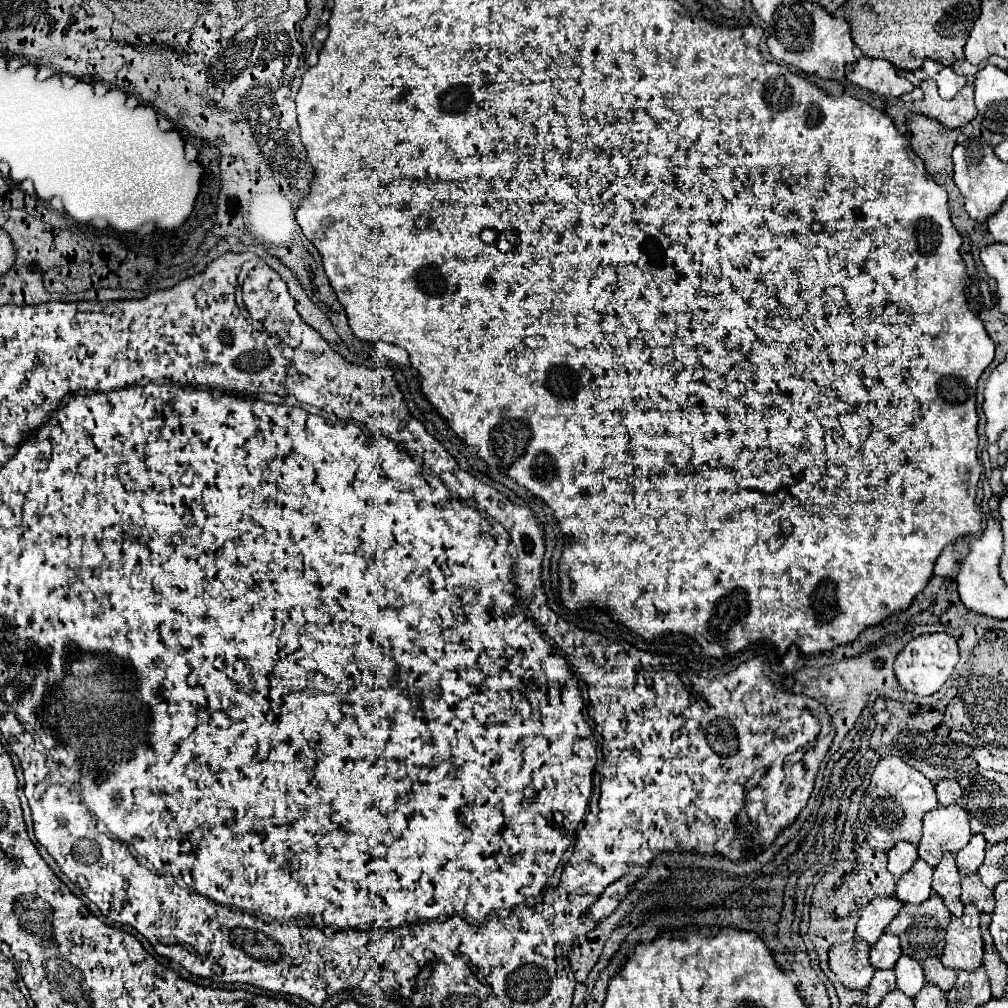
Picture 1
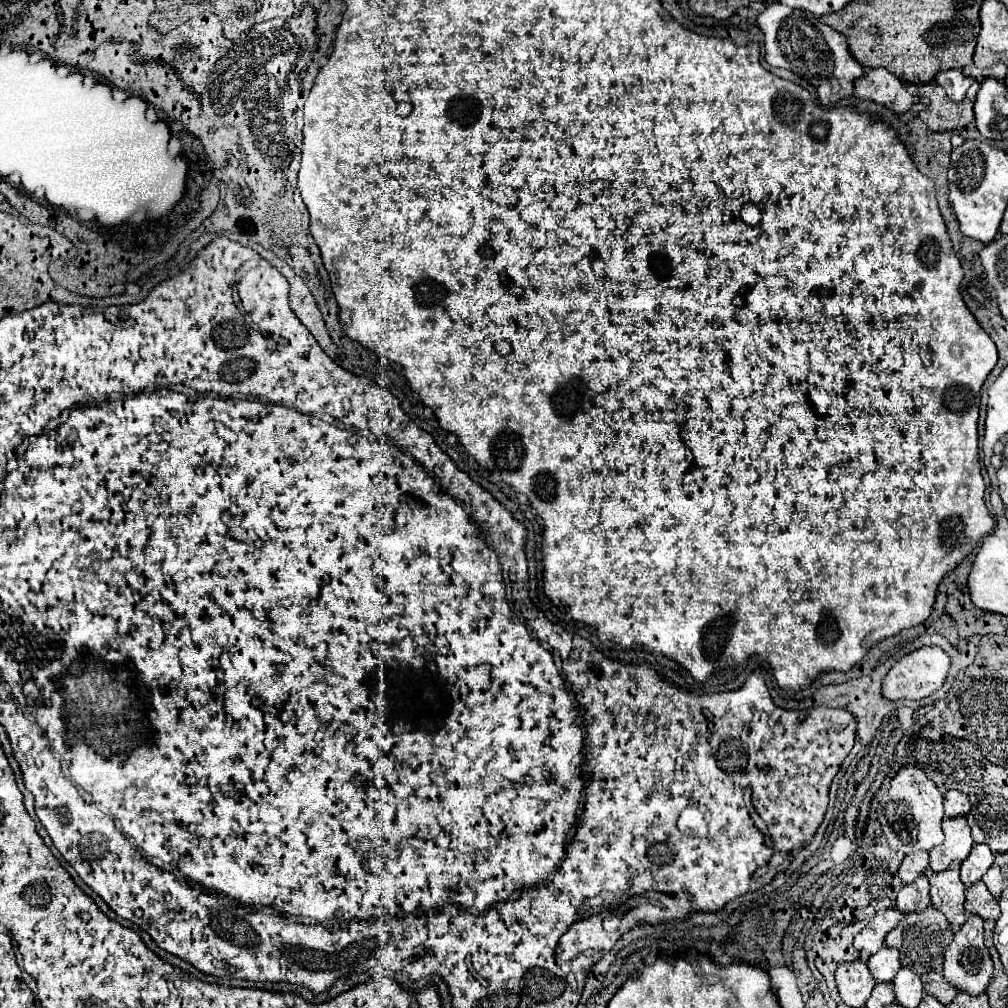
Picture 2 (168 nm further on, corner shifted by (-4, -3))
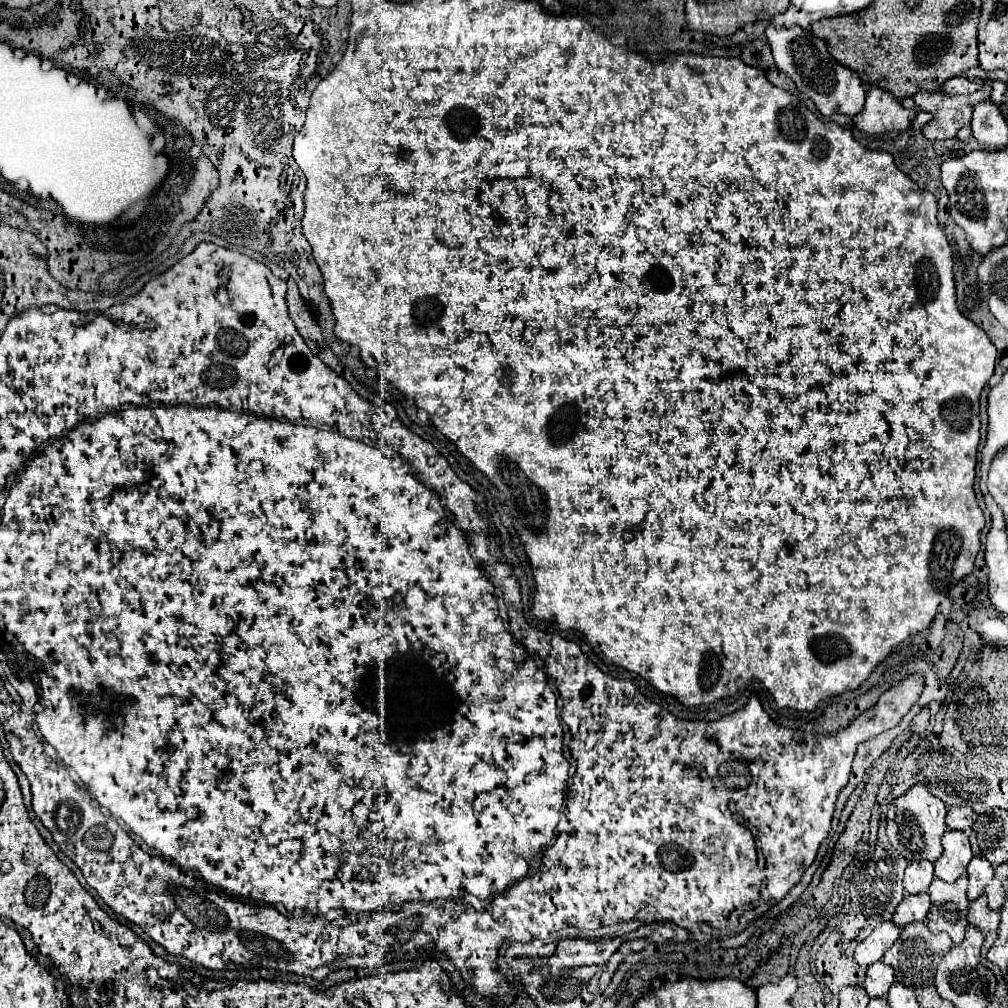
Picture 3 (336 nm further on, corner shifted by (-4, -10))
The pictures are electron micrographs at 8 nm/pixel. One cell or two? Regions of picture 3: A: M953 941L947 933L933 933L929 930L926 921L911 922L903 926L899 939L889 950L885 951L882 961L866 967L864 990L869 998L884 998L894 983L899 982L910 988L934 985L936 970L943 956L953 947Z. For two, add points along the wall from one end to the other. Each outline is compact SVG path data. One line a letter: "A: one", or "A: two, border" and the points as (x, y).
A: two, border (881, 961), (893, 968), (896, 981)

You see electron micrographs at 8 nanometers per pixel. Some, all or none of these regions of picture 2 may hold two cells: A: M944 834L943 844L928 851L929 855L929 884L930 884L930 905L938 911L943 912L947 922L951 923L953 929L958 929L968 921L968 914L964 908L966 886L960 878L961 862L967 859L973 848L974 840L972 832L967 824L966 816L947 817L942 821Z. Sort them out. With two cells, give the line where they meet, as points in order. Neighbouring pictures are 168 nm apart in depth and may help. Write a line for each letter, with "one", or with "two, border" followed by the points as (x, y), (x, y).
A: two, border (962, 861), (955, 859), (945, 870), (929, 873)

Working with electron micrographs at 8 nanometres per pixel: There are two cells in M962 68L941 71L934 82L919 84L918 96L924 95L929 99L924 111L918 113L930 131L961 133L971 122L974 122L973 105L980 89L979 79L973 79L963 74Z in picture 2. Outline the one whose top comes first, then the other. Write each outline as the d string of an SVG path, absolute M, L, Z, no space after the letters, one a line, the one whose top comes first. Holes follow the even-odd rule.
M962 68L941 71L934 79L940 87L944 87L948 99L961 102L966 97L969 87L974 83L972 77L964 75Z
M975 79L974 83L969 87L966 97L961 102L956 102L948 99L947 92L944 91L944 87L940 87L937 82L929 82L926 84L919 84L918 96L924 95L929 99L929 105L927 105L924 111L918 113L926 123L930 131L933 132L952 132L961 133L971 122L974 122L973 105L976 95L980 89L979 79Z

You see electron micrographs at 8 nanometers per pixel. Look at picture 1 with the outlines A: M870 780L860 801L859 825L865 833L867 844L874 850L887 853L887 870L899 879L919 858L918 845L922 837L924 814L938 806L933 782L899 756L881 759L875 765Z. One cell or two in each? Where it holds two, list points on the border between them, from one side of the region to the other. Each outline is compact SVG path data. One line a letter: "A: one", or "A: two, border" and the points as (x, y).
A: two, border (917, 845), (906, 840), (900, 840), (886, 852)

